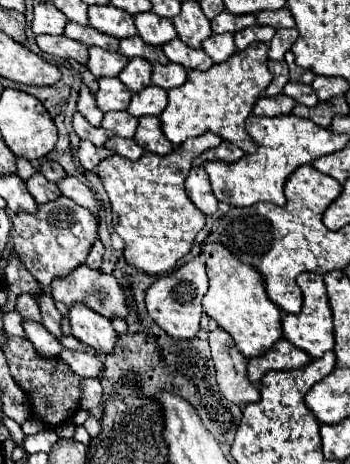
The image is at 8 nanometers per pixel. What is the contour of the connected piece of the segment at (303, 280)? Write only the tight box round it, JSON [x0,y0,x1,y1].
[282,273,334,359]

